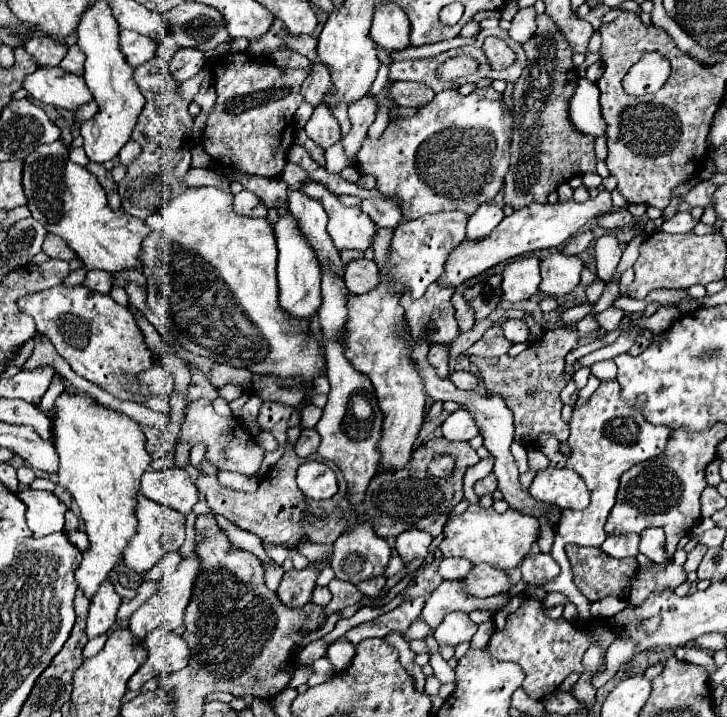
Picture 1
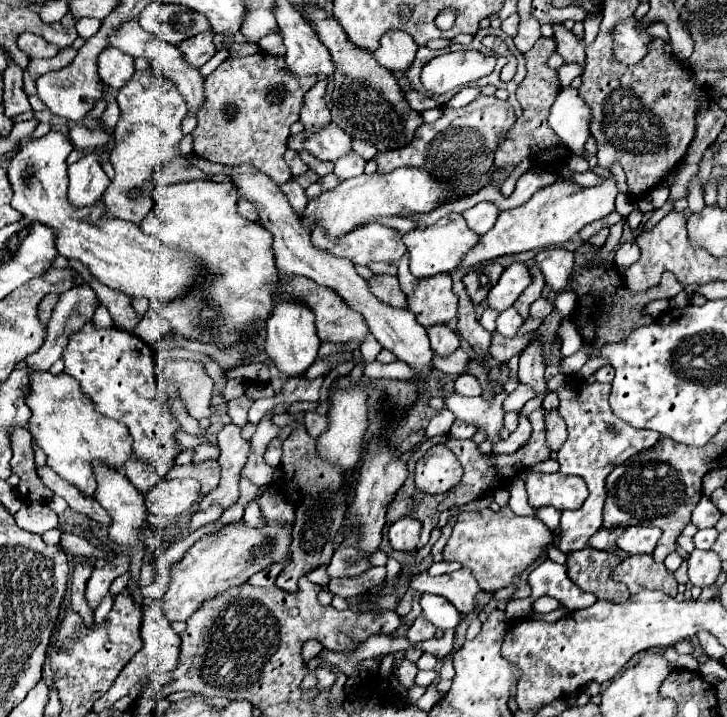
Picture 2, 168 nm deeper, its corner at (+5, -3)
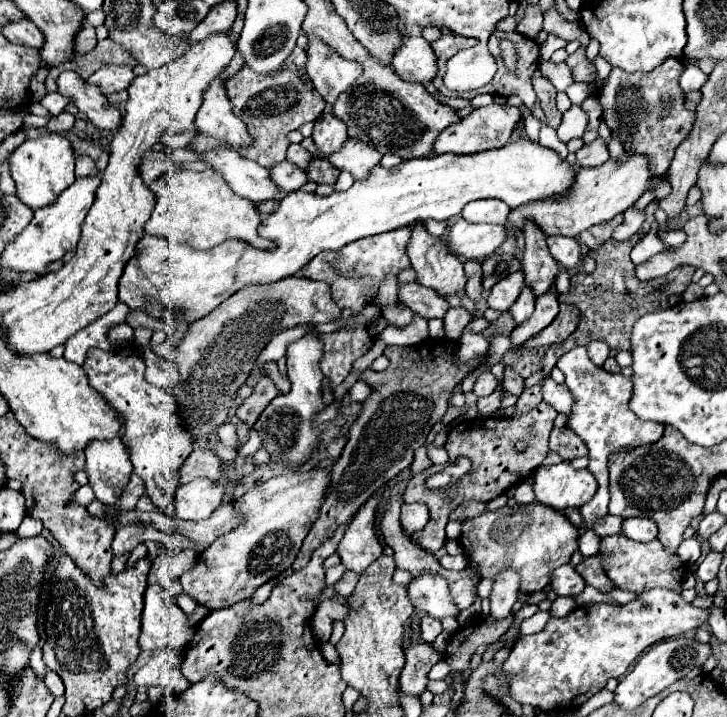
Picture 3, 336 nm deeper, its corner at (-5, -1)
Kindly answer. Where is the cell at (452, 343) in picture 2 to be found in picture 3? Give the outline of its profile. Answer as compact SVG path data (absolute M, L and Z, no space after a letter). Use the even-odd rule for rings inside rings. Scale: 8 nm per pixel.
M449 308L449 312L445 314L443 322L445 322L445 338L449 340L457 340L463 332L463 328L473 320L473 316L463 308Z

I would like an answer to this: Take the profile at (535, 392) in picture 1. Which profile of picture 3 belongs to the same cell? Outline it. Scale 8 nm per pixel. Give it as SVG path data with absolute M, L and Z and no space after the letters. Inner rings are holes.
M553 428L549 448L557 452L563 460L573 460L587 456L587 446L583 446L583 440L571 430L571 428Z

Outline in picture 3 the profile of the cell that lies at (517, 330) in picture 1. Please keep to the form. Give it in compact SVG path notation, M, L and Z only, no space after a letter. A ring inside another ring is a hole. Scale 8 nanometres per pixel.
M525 284L519 298L517 298L517 302L511 306L509 312L515 318L515 322L521 324L533 314L533 308L535 308L535 294L531 294L531 288Z

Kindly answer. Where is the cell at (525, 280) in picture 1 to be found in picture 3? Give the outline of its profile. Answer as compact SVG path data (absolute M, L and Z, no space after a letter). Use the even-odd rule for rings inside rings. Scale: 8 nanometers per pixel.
M513 272L513 274L509 274L507 278L499 280L499 282L491 288L491 292L489 292L489 296L487 296L489 308L499 310L499 312L509 310L509 308L513 306L513 302L517 300L517 296L521 294L523 282L525 282L523 272Z

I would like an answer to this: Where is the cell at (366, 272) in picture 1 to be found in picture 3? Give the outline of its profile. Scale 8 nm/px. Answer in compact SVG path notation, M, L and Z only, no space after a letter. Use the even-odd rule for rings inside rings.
M417 282L401 284L399 290L399 302L407 304L415 314L423 318L443 318L443 314L449 310L449 304L445 298L441 298L435 290L425 288Z

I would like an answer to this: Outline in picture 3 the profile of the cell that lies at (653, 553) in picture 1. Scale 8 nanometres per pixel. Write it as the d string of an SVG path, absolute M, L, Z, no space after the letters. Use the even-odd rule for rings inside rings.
M625 518L623 534L633 538L635 542L651 542L657 538L657 526L647 518Z

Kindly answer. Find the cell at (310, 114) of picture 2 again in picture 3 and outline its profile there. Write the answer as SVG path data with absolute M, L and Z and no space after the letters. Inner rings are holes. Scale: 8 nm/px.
M321 114L315 120L313 140L315 140L315 146L319 148L321 158L329 158L339 148L343 148L343 142L347 142L347 138L349 138L347 126L339 118L335 118L331 114Z

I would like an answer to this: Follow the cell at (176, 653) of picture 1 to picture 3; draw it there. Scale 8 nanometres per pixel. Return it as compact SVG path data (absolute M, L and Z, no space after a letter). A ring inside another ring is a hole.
M151 584L145 590L145 608L141 614L141 650L155 652L165 646L183 650L193 634L195 628L189 624L175 598L161 584Z

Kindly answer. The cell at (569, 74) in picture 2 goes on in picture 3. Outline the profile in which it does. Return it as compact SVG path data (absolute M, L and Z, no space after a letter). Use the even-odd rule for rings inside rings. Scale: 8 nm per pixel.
M541 62L539 64L539 72L541 72L541 76L545 76L547 80L551 80L553 82L553 86L559 90L559 92L563 92L571 82L573 82L573 76L571 76L571 70L569 70L569 66L565 64L565 62L561 62L561 64L555 64L555 62Z

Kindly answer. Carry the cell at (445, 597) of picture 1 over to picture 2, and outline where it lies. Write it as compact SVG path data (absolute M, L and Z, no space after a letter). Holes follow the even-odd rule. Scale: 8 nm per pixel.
M419 614L419 616L415 618L415 622L413 622L413 626L409 628L407 638L409 638L411 642L429 640L429 638L435 636L435 630L437 630L437 628L433 628L433 624L429 624L429 620L425 620L423 614Z

